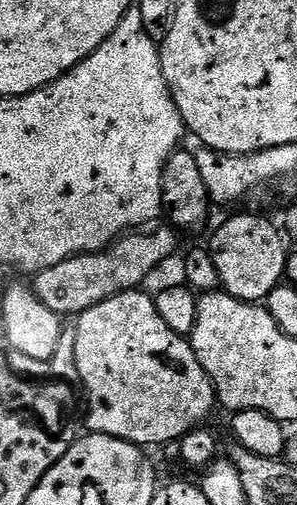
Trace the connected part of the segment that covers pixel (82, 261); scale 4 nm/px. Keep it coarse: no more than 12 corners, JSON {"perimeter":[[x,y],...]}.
{"perimeter":[[171,227],[129,231],[35,274],[55,313],[131,293],[176,249]]}

